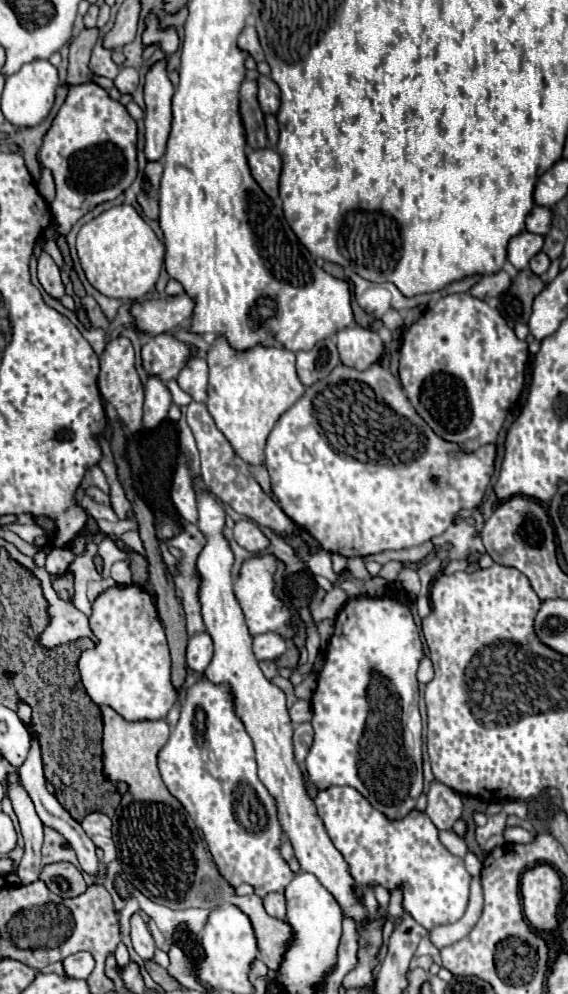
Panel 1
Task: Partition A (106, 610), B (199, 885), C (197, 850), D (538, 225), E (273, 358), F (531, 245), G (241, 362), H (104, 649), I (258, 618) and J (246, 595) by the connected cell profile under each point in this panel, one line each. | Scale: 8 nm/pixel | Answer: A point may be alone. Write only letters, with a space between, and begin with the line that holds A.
A H
B C
D
E G
F
I J

